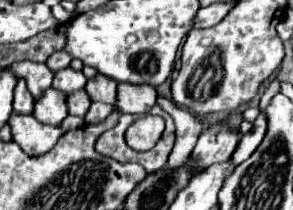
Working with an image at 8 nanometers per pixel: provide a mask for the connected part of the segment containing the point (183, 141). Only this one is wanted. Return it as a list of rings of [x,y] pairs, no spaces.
[[[158,94],[158,100],[156,100],[156,102],[158,102],[158,106],[160,106],[162,110],[166,110],[166,112],[174,118],[174,122],[176,122],[176,144],[174,144],[172,154],[170,154],[170,158],[168,158],[168,164],[166,164],[166,170],[170,170],[170,168],[174,170],[174,168],[184,166],[184,162],[188,160],[188,154],[192,152],[192,148],[194,148],[198,136],[200,136],[202,130],[204,130],[204,124],[202,124],[196,116],[192,116],[188,110],[178,108],[172,100],[164,98],[162,94]]]

